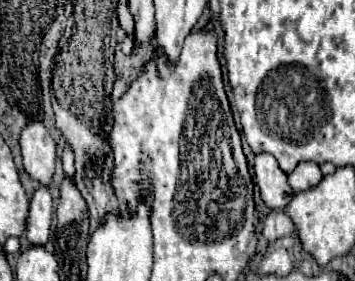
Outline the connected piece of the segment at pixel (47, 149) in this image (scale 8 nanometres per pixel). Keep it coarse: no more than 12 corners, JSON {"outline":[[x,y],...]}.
{"outline":[[42,122],[20,134],[24,170],[50,184],[56,142]]}

